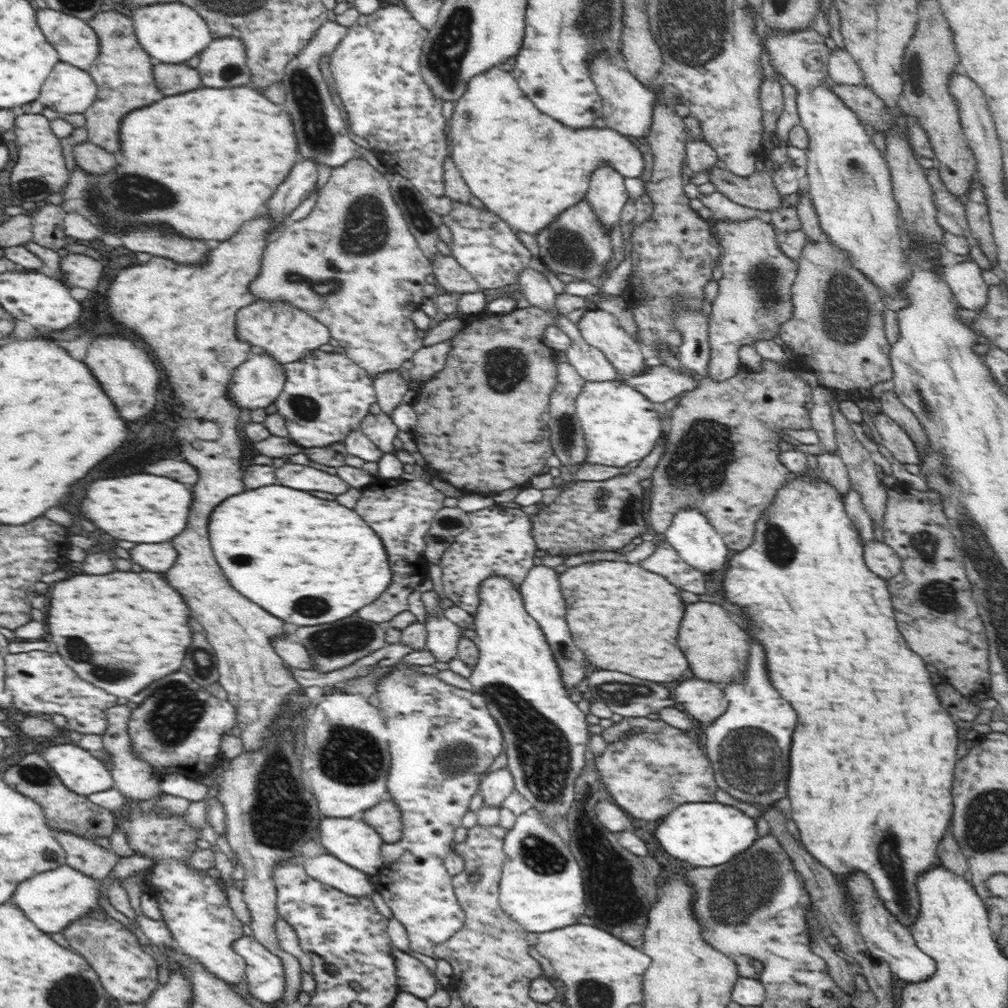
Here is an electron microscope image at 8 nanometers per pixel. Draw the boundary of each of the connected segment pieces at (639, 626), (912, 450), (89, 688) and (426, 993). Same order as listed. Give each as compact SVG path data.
M602 560L561 568L559 583L567 608L565 619L572 638L590 664L602 670L616 670L660 684L678 680L688 670L686 658L676 646L678 624L684 616L684 602L678 596L678 588L672 586L664 576L646 572L638 564Z
M881 412L873 419L882 446L886 447L900 464L919 464L918 451L912 439L896 421Z
M43 650L10 653L5 656L5 692L13 698L13 706L26 716L62 714L66 717L67 728L74 728L82 734L104 734L108 726L105 712L117 705L116 696L79 678L64 663L60 653Z
M395 947L392 955L396 962L397 983L402 992L409 992L424 1001L435 994L439 988L438 981L419 959Z

